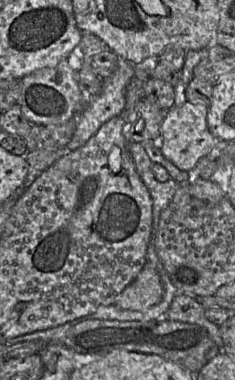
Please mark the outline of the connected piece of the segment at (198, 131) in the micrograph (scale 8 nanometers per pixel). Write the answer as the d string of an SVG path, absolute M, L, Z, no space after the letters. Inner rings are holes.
M186 101L165 112L160 128L161 152L166 159L183 171L191 171L214 147L218 139L211 133L207 123L209 106Z

